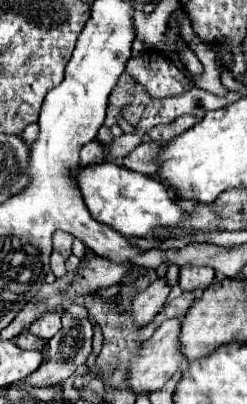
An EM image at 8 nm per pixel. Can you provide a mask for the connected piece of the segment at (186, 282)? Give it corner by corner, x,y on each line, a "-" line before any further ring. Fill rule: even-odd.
182,266
180,268
180,278
178,286
182,290
204,290
212,284
214,280
214,270
210,266

